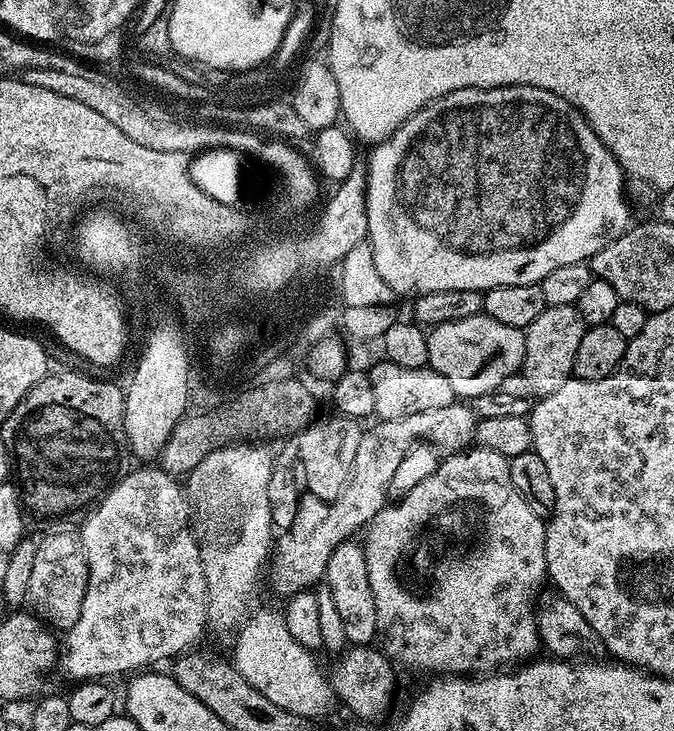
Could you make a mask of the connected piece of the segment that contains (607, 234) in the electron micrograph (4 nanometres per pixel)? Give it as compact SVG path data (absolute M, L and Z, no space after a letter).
M502 86L501 88L467 88L454 90L437 100L431 100L425 108L418 110L398 130L381 140L371 149L366 167L368 185L364 191L364 209L368 219L366 243L374 258L374 270L386 282L386 286L397 297L415 298L430 294L434 290L474 290L487 292L498 286L526 286L539 284L558 266L570 266L591 261L602 246L618 238L630 227L628 202L624 180L626 173L620 163L601 142L590 122L566 98L550 90L534 86Z

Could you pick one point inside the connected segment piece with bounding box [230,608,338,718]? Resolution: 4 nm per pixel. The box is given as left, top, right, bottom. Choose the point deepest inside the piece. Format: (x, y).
(266, 655)

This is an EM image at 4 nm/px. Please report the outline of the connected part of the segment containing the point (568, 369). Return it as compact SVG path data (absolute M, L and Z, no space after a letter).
M575 306L547 307L524 333L524 367L522 374L526 382L536 392L537 397L554 394L562 382L572 376L574 366L574 353L578 351L578 342L582 342L585 330L584 319L578 314Z

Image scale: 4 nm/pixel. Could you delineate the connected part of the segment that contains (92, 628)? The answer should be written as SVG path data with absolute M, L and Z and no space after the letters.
M140 466L137 472L129 471L121 475L120 479L100 497L98 503L83 517L84 529L79 529L81 546L88 559L89 580L86 586L85 598L82 601L81 617L74 622L72 628L67 629L65 640L62 640L62 651L58 656L58 664L68 676L73 676L73 681L83 682L97 678L112 678L119 672L123 674L135 674L141 670L151 669L159 660L171 661L173 658L189 651L192 644L208 623L208 587L206 586L206 574L204 573L204 560L200 557L200 546L196 538L193 525L190 523L190 505L185 489L177 477L171 476L159 466Z

